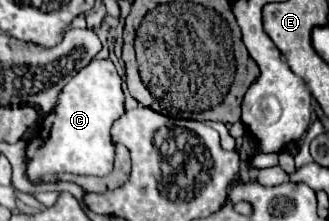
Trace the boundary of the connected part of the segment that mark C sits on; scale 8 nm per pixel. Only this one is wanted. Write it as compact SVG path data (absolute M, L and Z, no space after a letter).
M93 58L81 68L59 94L57 106L41 122L39 134L27 144L27 176L39 182L43 174L77 174L77 176L107 176L113 170L113 152L109 128L123 114L121 76L111 60Z

